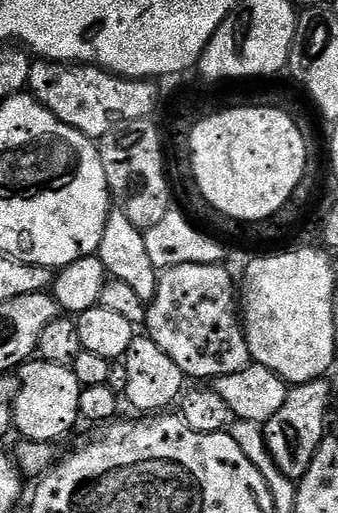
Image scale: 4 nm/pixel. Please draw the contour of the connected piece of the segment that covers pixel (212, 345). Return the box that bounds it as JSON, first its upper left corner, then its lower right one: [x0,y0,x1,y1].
[144,263,251,381]

